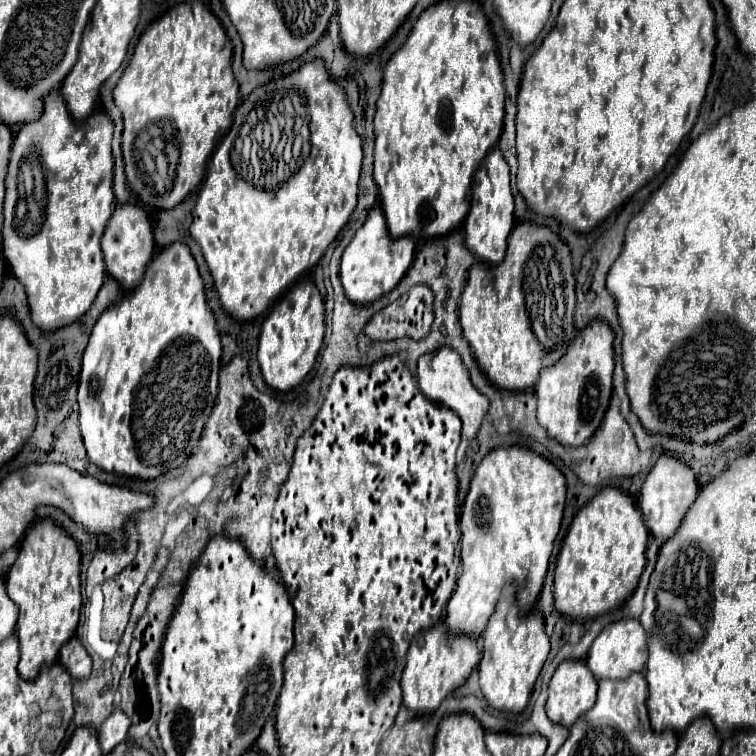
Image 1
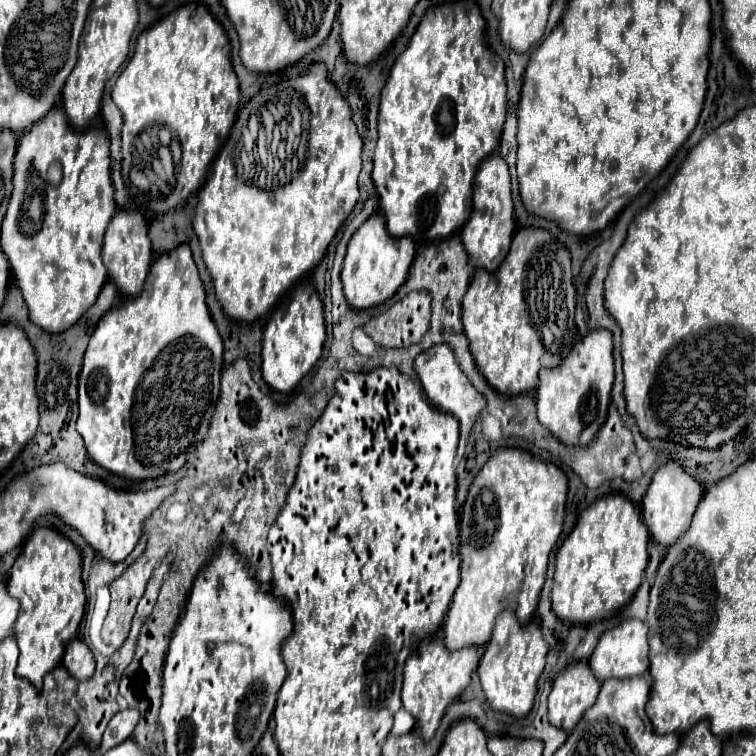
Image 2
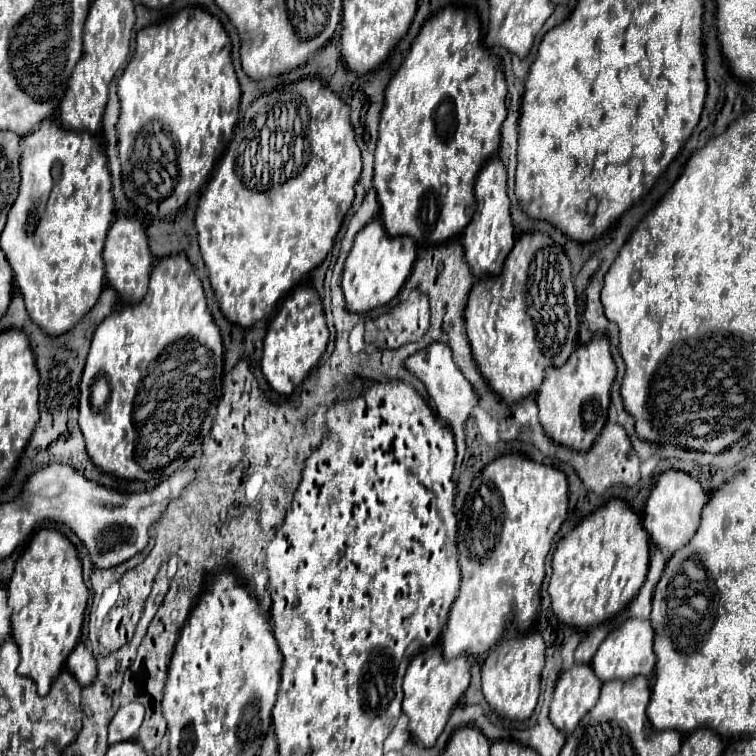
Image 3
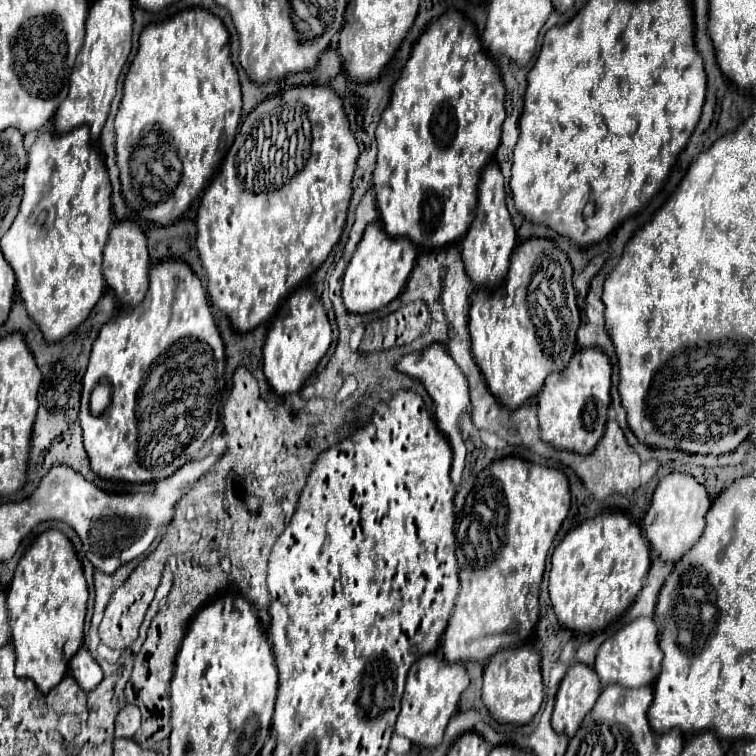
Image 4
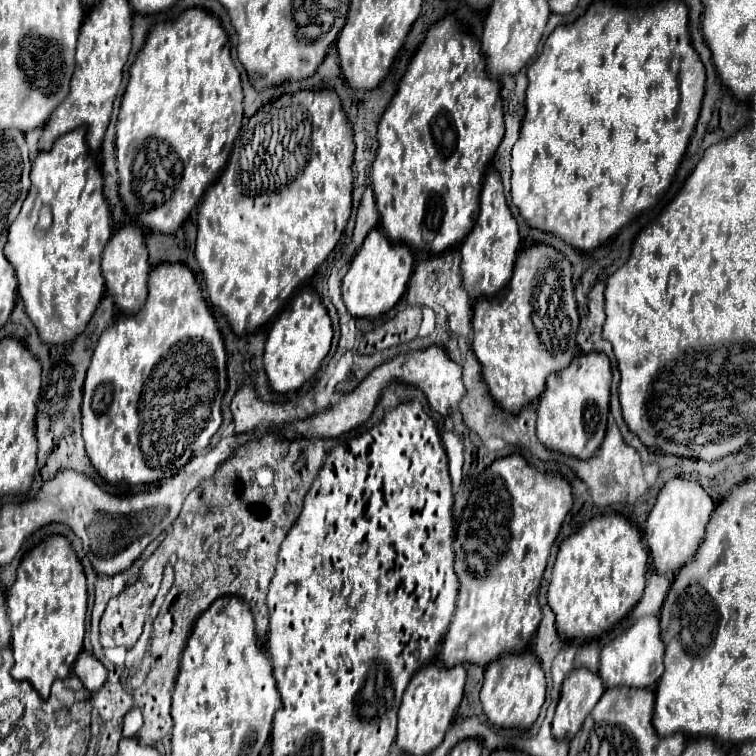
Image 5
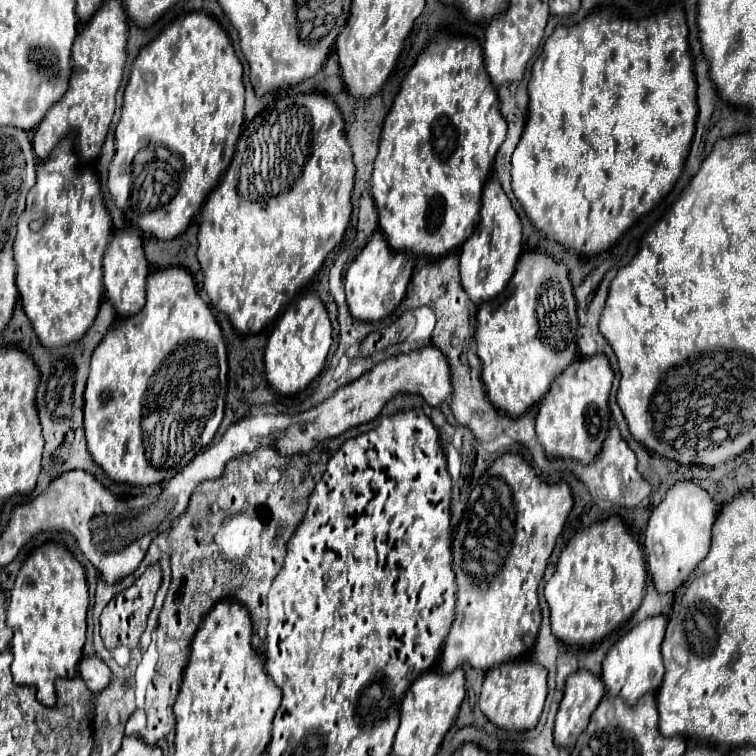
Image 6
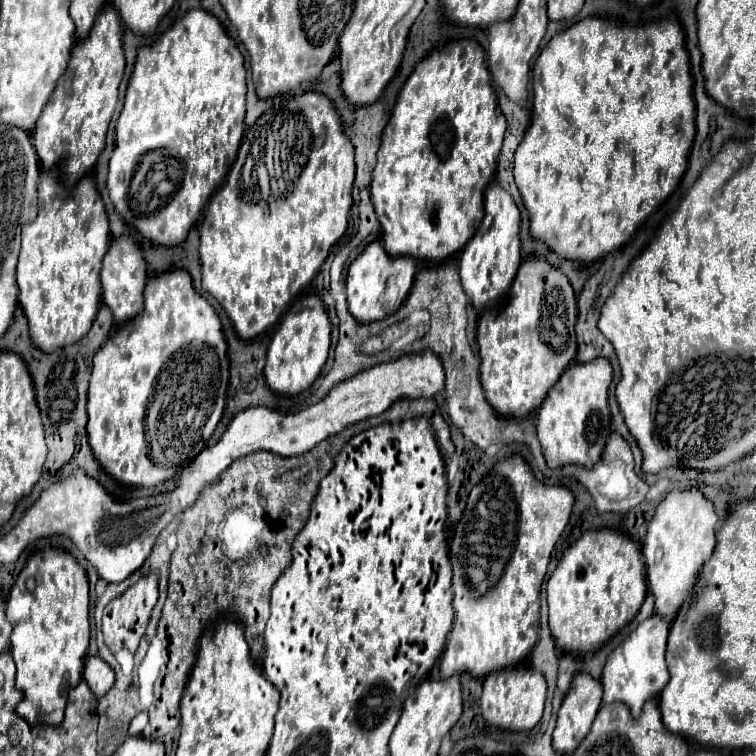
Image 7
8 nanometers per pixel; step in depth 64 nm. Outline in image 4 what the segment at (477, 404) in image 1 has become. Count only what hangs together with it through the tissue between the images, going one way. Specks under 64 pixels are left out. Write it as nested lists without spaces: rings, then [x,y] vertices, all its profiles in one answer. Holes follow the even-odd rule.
[[[428,346],[420,352],[406,354],[402,358],[402,362],[396,364],[396,370],[400,374],[406,374],[410,378],[420,380],[424,384],[428,396],[432,398],[438,426],[444,432],[444,436],[448,438],[450,448],[452,448],[452,472],[450,472],[450,476],[452,476],[452,482],[458,486],[460,478],[462,478],[462,470],[464,470],[464,458],[466,458],[466,446],[464,446],[462,434],[458,430],[458,420],[464,414],[464,410],[470,406],[470,394],[468,394],[468,386],[466,386],[466,378],[462,374],[462,370],[450,358],[450,354],[446,354],[446,346]]]

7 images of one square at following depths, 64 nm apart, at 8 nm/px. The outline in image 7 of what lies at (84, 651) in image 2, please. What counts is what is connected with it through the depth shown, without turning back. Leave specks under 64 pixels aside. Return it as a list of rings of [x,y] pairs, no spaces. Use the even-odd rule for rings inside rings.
[[[92,656],[92,658],[86,658],[84,680],[94,692],[94,696],[102,698],[114,686],[114,670],[100,656]]]

